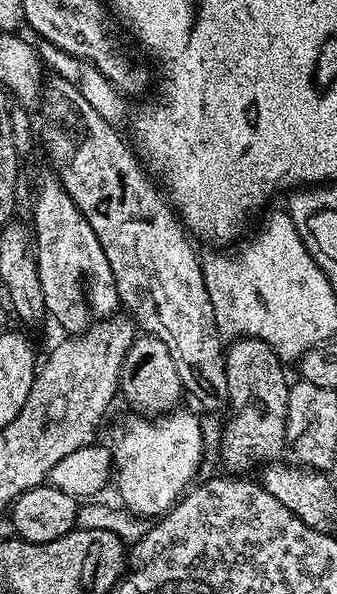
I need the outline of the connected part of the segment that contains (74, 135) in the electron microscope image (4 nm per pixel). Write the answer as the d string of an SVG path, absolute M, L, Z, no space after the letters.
M48 77L43 83L42 106L43 146L51 161L48 162L50 169L54 170L65 192L69 192L69 200L81 208L81 216L89 220L89 228L93 228L97 235L101 249L105 251L105 260L109 260L109 268L113 268L113 280L117 284L122 309L142 333L157 336L157 340L169 348L169 356L173 356L173 364L177 364L177 376L181 376L188 399L196 398L207 412L215 412L211 410L219 410L222 406L224 409L228 405L223 363L225 342L213 316L213 300L209 300L209 292L205 288L200 255L195 255L192 239L176 211L160 189L147 179L149 176L144 165L132 147L123 143L120 131L101 120L92 105L69 81Z

